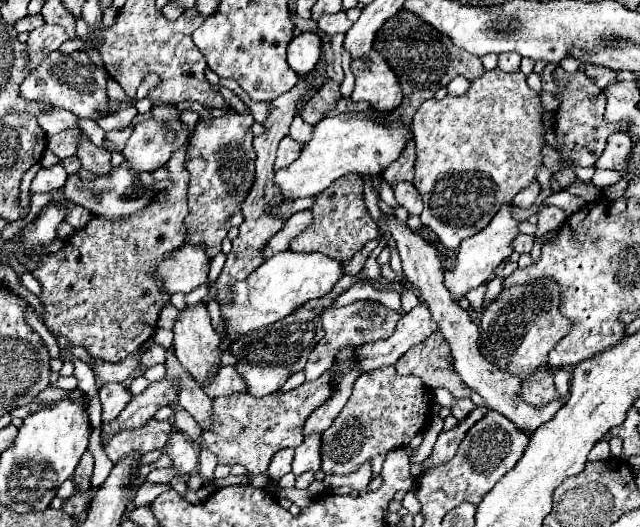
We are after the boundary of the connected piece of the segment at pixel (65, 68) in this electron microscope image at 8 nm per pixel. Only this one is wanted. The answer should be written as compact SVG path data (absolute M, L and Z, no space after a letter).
M52 51L34 71L28 73L24 83L20 85L20 97L24 97L26 101L38 101L50 107L66 109L76 117L94 119L98 117L98 113L108 113L108 95L104 89L96 87L96 71L104 69L96 67L84 51Z

